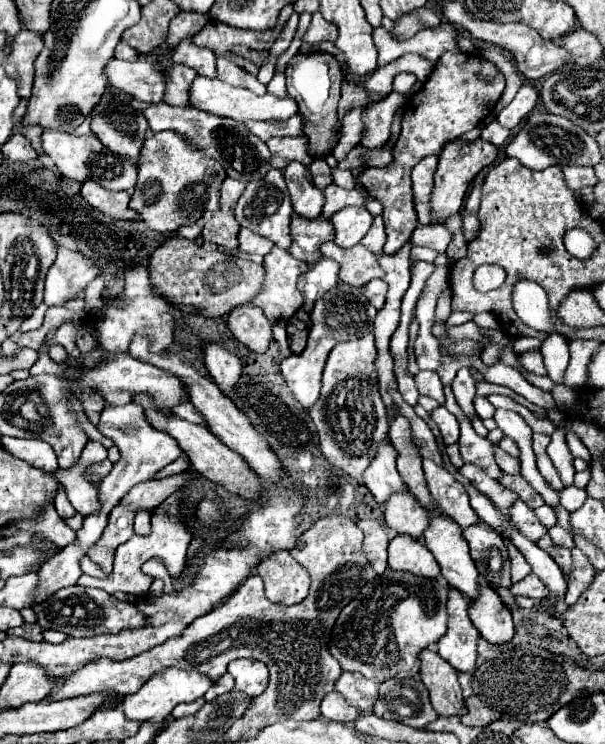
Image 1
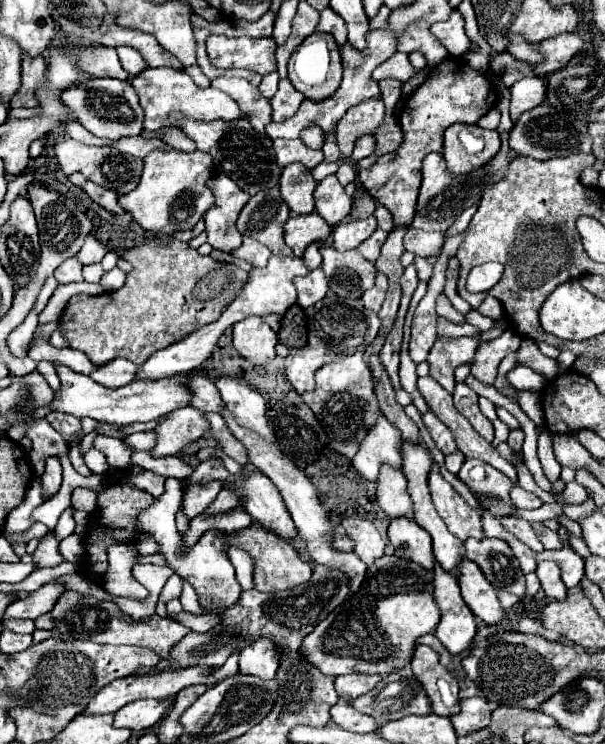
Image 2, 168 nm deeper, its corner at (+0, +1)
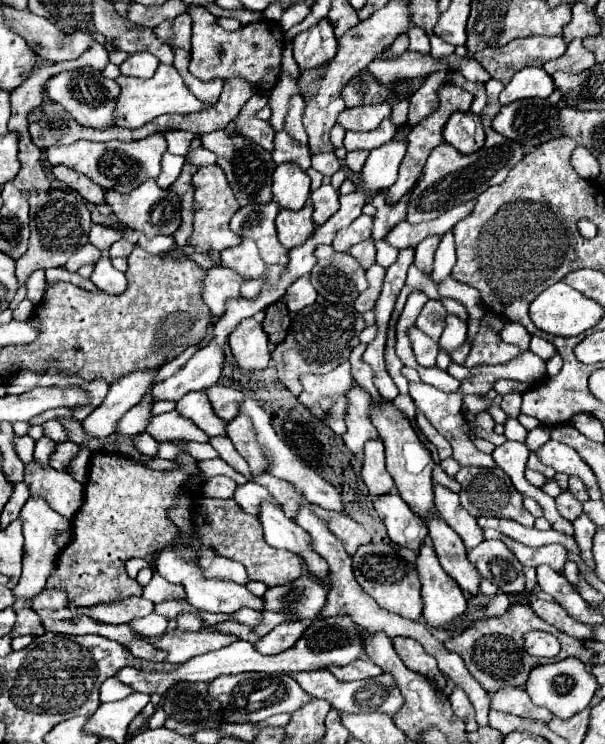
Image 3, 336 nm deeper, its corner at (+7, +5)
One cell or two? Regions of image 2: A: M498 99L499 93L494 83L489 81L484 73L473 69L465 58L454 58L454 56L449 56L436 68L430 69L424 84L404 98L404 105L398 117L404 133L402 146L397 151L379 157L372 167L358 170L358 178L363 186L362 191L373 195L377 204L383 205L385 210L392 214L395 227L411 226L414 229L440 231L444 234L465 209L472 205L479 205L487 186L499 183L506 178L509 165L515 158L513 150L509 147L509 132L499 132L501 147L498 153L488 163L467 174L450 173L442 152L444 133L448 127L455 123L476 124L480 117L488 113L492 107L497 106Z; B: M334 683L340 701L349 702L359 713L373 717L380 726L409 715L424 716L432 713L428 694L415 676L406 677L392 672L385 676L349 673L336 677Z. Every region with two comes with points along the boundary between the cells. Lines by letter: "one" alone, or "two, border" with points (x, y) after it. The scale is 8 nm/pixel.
A: two, border (441, 151), (432, 151), (423, 159), (420, 169), (420, 186), (411, 225)
B: two, border (383, 676), (371, 689), (359, 694), (349, 702)

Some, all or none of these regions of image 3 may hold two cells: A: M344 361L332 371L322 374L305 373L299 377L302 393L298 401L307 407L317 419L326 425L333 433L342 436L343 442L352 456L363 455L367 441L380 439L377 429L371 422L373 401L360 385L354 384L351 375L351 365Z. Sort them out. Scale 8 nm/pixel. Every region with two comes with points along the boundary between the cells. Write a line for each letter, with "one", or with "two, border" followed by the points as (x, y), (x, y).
A: two, border (353, 383), (345, 394), (347, 399), (344, 417), (346, 431), (341, 435)

